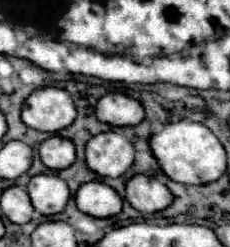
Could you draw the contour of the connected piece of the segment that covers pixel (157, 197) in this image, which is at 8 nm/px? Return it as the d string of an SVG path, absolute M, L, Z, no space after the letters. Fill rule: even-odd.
M144 174L132 176L128 180L126 198L130 200L130 204L136 210L140 210L144 214L160 212L160 210L168 208L172 204L172 200L174 200L172 192L162 182L158 182L156 178L144 176Z

